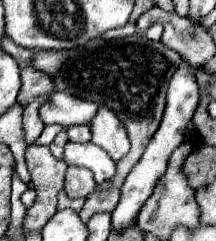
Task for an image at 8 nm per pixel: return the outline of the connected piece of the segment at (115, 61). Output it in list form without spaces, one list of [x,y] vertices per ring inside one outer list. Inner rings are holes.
[[[140,34],[126,36],[120,40],[104,40],[94,38],[80,48],[68,48],[64,52],[44,52],[36,50],[30,58],[30,66],[46,72],[54,80],[54,92],[70,92],[78,98],[92,100],[110,108],[126,126],[130,138],[130,152],[118,162],[116,174],[112,180],[98,184],[96,192],[86,198],[86,204],[80,216],[86,216],[86,222],[98,212],[112,212],[120,198],[120,188],[124,178],[140,160],[146,144],[150,142],[152,134],[158,130],[164,104],[166,104],[166,88],[168,80],[172,78],[176,64],[180,62],[180,54],[166,48],[162,42],[152,42],[142,38]]]

